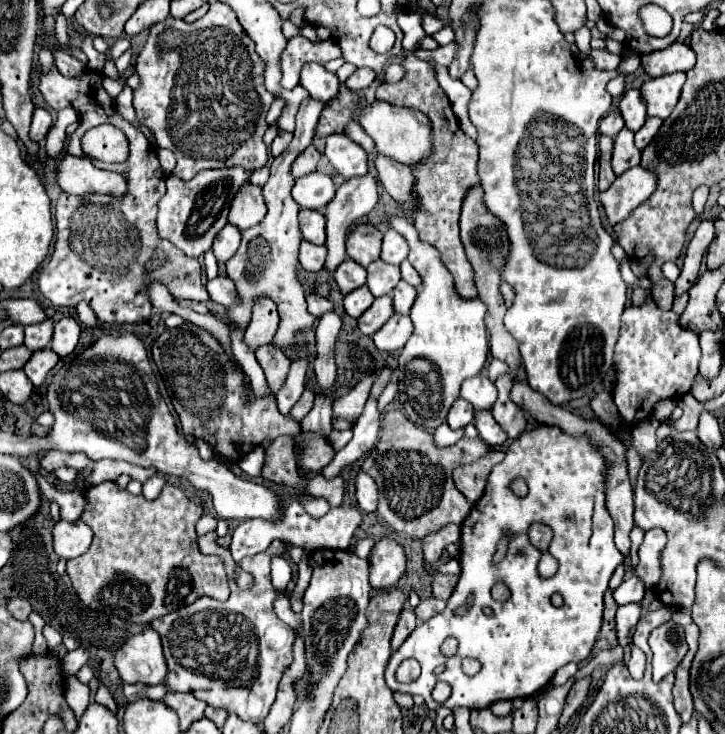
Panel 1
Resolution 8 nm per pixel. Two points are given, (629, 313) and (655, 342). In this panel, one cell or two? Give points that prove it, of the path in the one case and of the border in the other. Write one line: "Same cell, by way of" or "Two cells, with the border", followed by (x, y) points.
Same cell, by way of (650, 325), (659, 339)

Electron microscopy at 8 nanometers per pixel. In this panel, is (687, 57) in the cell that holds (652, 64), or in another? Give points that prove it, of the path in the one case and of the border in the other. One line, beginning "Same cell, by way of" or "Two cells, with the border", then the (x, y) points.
Same cell, by way of (669, 59)

